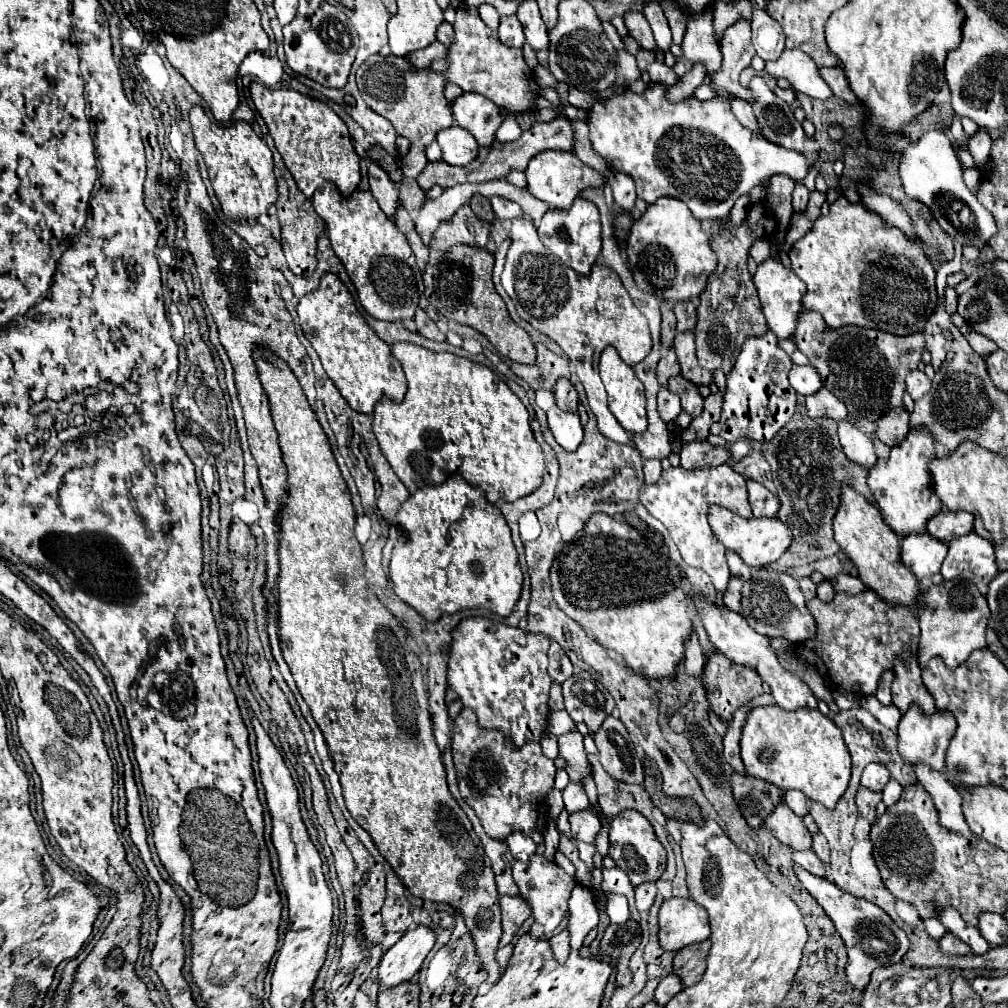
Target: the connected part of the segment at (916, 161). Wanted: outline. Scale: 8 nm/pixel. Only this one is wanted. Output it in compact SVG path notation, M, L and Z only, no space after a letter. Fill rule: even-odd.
M930 130L930 132L924 132L920 136L920 142L916 144L910 144L904 152L902 152L902 158L900 158L900 176L902 176L902 184L904 184L904 190L910 198L918 198L920 202L924 202L930 210L934 210L934 216L938 218L940 226L944 228L946 226L946 232L950 236L964 236L964 228L954 228L950 220L958 220L958 214L960 212L954 212L952 210L952 202L960 202L960 204L966 204L972 212L972 222L978 226L978 234L970 238L970 242L976 246L976 248L984 248L988 246L988 240L996 234L996 222L992 218L992 214L976 200L976 196L966 188L964 180L962 180L962 166L960 166L960 160L954 152L954 146L950 144L950 140L946 138L944 132L936 132L936 130ZM942 194L948 194L950 196L950 202L942 204L940 202L940 196Z

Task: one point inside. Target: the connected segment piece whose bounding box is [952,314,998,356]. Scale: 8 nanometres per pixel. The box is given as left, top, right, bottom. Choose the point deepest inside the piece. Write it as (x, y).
(981, 344)

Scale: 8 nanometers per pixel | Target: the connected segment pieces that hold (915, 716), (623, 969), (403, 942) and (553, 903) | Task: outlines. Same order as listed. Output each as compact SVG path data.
M912 708L908 714L902 716L898 724L898 752L904 758L904 762L916 766L916 764L928 764L932 770L942 772L944 770L944 750L948 748L948 738L952 738L956 730L956 720L950 714L934 712L932 716L920 714L920 710Z
M630 918L626 924L622 924L622 926L610 924L610 926L606 928L604 938L602 938L602 942L600 942L600 950L602 950L602 954L606 954L606 956L614 962L614 966L618 968L618 972L616 972L616 986L626 986L626 984L630 984L632 974L630 974L630 970L628 970L628 960L630 960L630 956L636 952L638 944L640 944L640 926L638 926L632 918Z
M426 926L404 932L404 936L384 954L378 964L378 980L382 988L394 988L410 982L420 972L426 954L432 950L436 934Z
M534 854L530 864L516 862L516 866L512 866L512 876L514 876L516 886L520 888L520 896L532 908L532 914L534 914L536 922L542 924L544 926L544 934L550 936L556 930L556 926L562 922L562 918L564 918L566 910L568 910L566 902L570 898L572 888L576 886L576 880L570 874L566 874L564 870L560 870L560 866L556 866L554 862L546 860L540 854Z

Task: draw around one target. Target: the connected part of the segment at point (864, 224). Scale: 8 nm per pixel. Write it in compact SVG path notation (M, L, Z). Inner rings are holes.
M838 196L828 216L818 216L812 230L790 248L788 256L792 270L808 288L802 296L802 306L818 312L830 328L862 326L908 336L922 332L926 320L936 310L936 270L928 258L924 258L924 252L916 250L900 228L886 224L860 202L848 202L846 196Z

